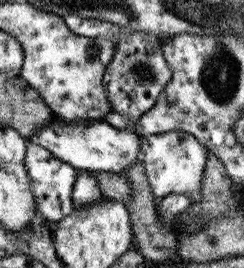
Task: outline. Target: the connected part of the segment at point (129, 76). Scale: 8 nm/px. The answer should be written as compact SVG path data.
M65 16L64 20L71 32L79 36L93 39L111 37L117 41L117 52L115 52L115 58L111 58L111 63L107 65L103 85L105 94L113 105L112 110L126 114L130 121L125 129L133 131L140 116L145 115L159 97L165 96L165 86L173 78L167 59L163 55L162 42L159 38L145 32L129 31L125 27L103 20L83 19L77 16Z

